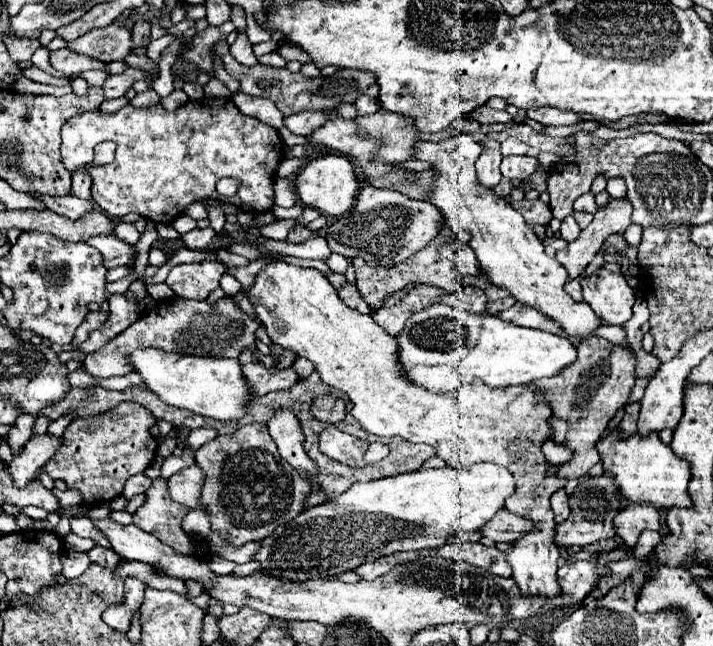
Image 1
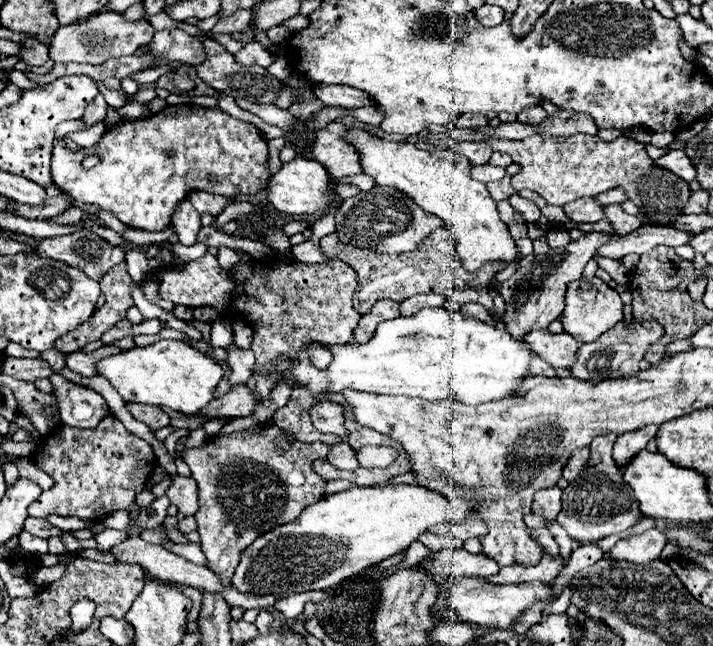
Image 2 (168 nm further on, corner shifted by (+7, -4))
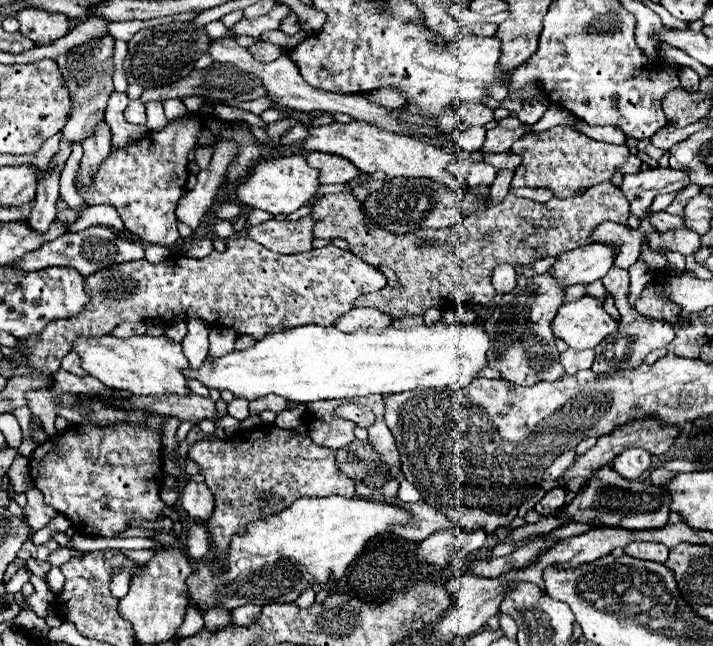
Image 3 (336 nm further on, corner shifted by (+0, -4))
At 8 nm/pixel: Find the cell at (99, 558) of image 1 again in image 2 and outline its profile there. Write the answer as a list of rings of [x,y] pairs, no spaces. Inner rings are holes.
[[[103,530],[101,534],[95,536],[95,540],[97,540],[97,548],[101,552],[107,552],[115,544],[121,544],[123,540],[127,540],[127,532],[121,532],[121,530]]]

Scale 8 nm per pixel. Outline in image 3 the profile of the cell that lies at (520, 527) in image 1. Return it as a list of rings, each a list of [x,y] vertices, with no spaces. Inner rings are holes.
[[[376,496],[374,500],[394,502],[394,504],[406,508],[412,514],[412,522],[406,528],[400,528],[400,536],[402,538],[408,538],[408,540],[414,540],[414,542],[422,542],[434,532],[442,532],[442,530],[454,532],[456,530],[454,522],[448,516],[444,516],[436,508],[428,506],[424,500],[420,500],[416,504],[404,504],[398,498],[382,498],[382,496]]]

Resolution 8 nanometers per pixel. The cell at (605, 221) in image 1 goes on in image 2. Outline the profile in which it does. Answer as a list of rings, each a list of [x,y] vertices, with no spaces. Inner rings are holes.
[[[591,232],[581,236],[577,242],[567,244],[565,248],[549,250],[543,256],[525,256],[517,266],[515,274],[509,280],[505,280],[501,286],[497,286],[505,300],[505,312],[501,316],[505,330],[511,336],[515,336],[515,340],[523,340],[527,332],[547,328],[553,320],[557,320],[563,312],[567,284],[581,278],[585,264],[593,258],[595,250],[601,244],[605,244],[609,238],[611,236],[605,232]]]

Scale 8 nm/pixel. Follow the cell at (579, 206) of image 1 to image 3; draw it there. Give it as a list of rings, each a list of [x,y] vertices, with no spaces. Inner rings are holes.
[[[602,182],[594,188],[588,188],[584,194],[566,198],[566,200],[552,200],[546,204],[536,204],[528,198],[518,198],[514,194],[508,194],[504,198],[504,202],[492,206],[482,212],[482,216],[472,216],[472,218],[464,218],[458,224],[444,228],[444,230],[428,230],[428,232],[420,232],[418,234],[410,234],[410,236],[394,236],[386,230],[380,228],[368,228],[364,226],[364,214],[362,214],[362,206],[360,202],[354,198],[354,194],[328,194],[324,196],[312,210],[312,218],[314,218],[314,236],[316,238],[342,238],[350,244],[350,250],[360,256],[366,264],[370,266],[388,266],[394,270],[394,274],[398,276],[398,288],[392,286],[384,286],[378,292],[372,292],[355,301],[355,307],[371,307],[378,308],[382,312],[390,312],[392,318],[400,318],[406,314],[424,314],[426,308],[445,306],[445,311],[455,309],[461,304],[472,306],[475,304],[490,304],[492,296],[496,294],[492,288],[492,270],[502,264],[508,262],[512,266],[526,266],[538,258],[544,256],[552,256],[558,252],[566,252],[566,250],[574,250],[578,246],[584,246],[590,242],[590,234],[592,230],[606,222],[620,222],[626,224],[630,216],[628,210],[628,200],[624,196],[624,192],[620,188],[616,188],[612,182]],[[490,228],[494,232],[492,240],[484,240],[482,232]]]

